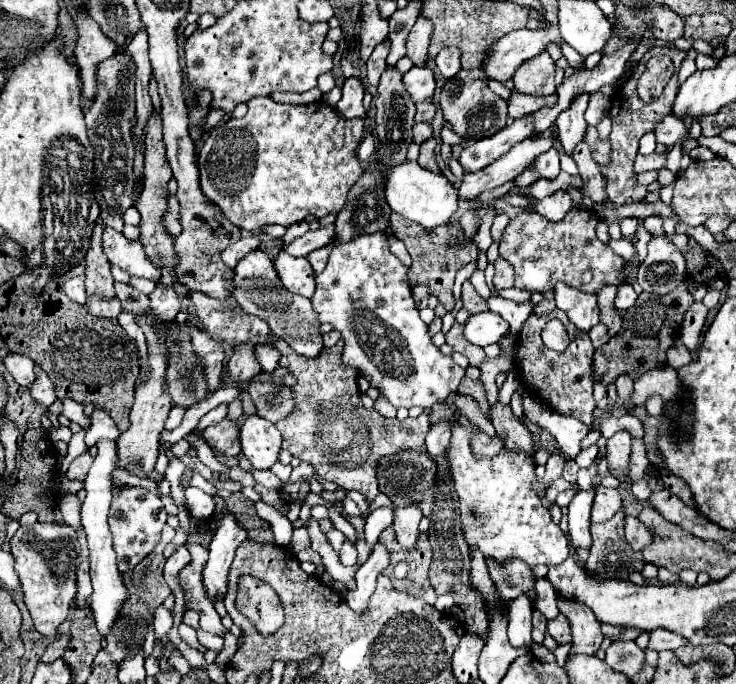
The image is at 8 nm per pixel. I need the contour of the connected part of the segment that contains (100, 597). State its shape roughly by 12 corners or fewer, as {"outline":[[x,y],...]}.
{"outline":[[100,440],[82,526],[96,628],[110,634],[128,588],[108,528],[116,442]]}

